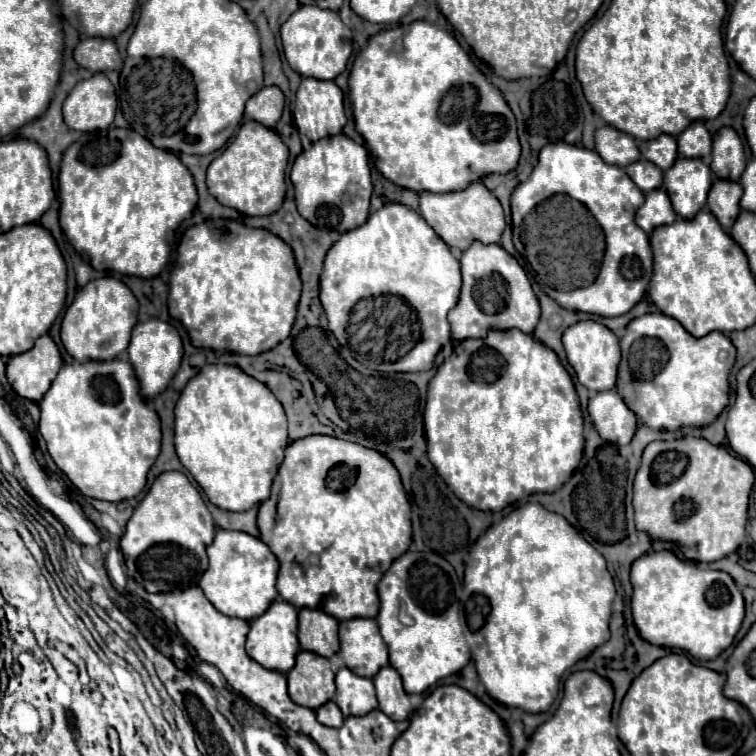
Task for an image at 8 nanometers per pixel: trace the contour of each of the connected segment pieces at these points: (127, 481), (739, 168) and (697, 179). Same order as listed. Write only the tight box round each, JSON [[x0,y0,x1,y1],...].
[[40,359,160,501],[710,127,746,181],[664,159,714,219]]

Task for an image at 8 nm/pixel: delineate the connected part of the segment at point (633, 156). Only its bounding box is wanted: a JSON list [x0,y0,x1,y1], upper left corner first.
[596,125,640,167]

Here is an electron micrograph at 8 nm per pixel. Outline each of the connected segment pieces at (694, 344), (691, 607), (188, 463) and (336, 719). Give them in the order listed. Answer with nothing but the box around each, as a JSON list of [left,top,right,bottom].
[[616,313,736,431],[630,551,744,661],[174,365,288,511],[316,701,344,727]]

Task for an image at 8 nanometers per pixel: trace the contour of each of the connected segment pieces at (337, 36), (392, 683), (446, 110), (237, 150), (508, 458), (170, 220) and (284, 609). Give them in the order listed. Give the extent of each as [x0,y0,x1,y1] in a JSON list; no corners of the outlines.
[[280,5,352,81],[374,667,415,721],[348,21,520,193],[208,121,288,217],[423,329,584,511],[58,129,198,279],[246,599,300,673]]

